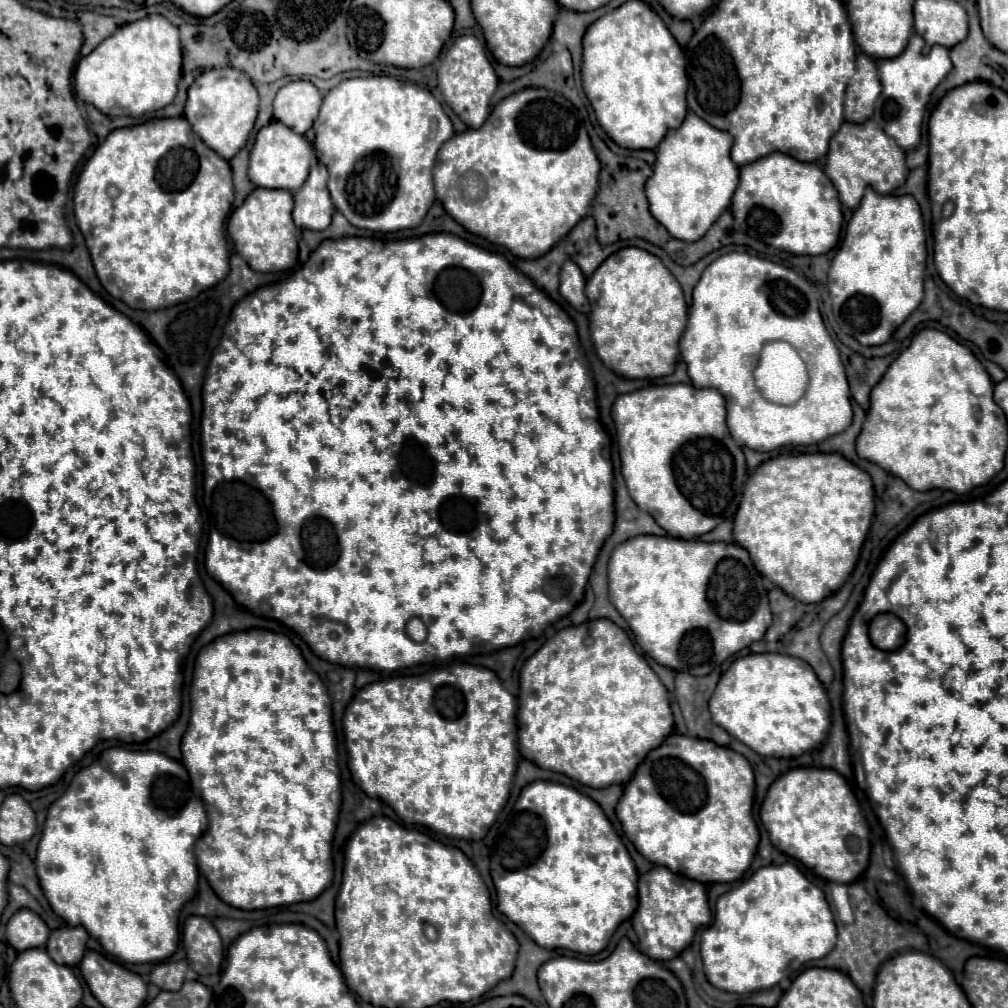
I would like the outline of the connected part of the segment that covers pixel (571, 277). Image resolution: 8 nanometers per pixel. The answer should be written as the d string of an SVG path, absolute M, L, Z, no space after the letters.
M565 261L559 273L559 279L561 279L561 285L559 285L561 297L579 313L587 315L591 305L585 297L585 275L579 271L579 267L573 261Z

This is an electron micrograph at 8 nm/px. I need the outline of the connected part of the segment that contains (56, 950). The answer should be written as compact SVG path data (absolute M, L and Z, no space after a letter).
M61 927L51 933L45 949L51 955L51 959L55 959L55 963L77 967L85 953L85 943L87 931L83 927Z

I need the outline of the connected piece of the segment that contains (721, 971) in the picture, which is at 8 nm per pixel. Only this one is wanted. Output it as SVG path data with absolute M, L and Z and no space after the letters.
M791 863L767 865L753 873L751 879L743 881L717 899L713 925L709 925L707 931L701 935L703 971L713 987L729 993L753 993L771 989L787 975L789 967L791 975L795 975L803 963L825 957L835 947L835 941L837 927L825 893Z

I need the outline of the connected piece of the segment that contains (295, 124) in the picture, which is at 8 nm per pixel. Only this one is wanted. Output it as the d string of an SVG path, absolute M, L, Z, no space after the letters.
M291 81L279 89L273 103L273 115L295 133L311 129L321 107L323 93L311 81Z

